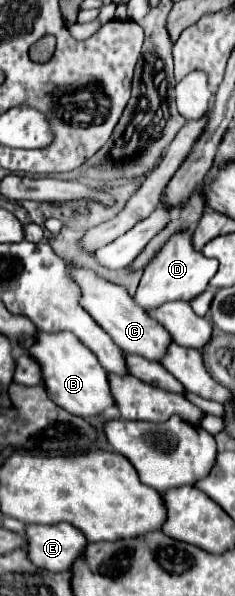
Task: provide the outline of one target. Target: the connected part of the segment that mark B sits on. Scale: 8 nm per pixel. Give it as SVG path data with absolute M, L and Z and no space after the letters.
M40 333L36 345L28 351L42 365L42 379L48 391L48 397L78 417L96 417L102 415L104 409L114 407L114 399L110 393L108 373L100 367L96 355L88 351L74 335L64 333Z

